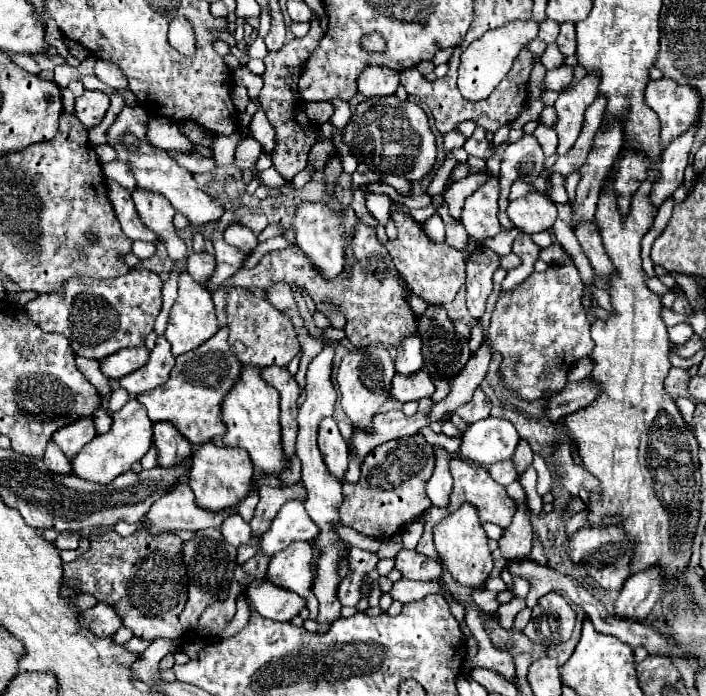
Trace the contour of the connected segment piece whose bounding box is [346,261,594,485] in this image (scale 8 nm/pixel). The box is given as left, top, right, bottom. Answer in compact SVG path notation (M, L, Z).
M566 261L566 265L548 267L542 273L532 273L524 283L510 291L502 291L496 301L496 309L490 319L490 327L486 331L486 339L480 345L480 349L472 355L472 359L466 363L466 367L460 371L460 375L452 381L452 389L448 397L432 407L430 413L418 411L412 417L406 417L402 411L390 409L386 413L378 415L376 431L364 433L354 431L352 447L358 451L358 457L350 455L350 467L346 471L348 483L358 483L360 477L360 461L380 443L386 443L394 437L410 437L418 433L422 427L442 421L446 415L452 415L460 405L468 403L472 399L472 393L484 379L484 369L488 369L490 355L494 351L502 353L502 379L504 383L518 393L526 401L536 401L540 395L548 389L560 391L566 385L566 373L570 365L566 361L576 363L580 357L590 355L594 349L594 341L590 339L590 323L586 319L584 307L580 303L582 295L582 281L578 277L578 269L572 261Z

